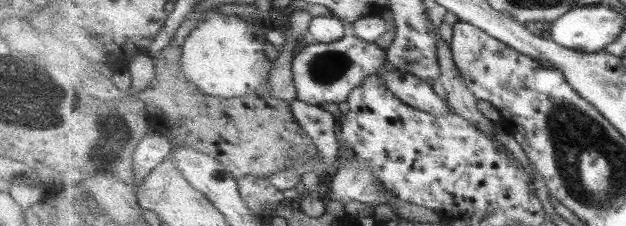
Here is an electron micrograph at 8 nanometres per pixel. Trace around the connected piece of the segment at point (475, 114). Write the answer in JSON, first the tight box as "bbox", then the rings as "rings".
{"bbox":[438,36,494,139],"rings":[[[439,36],[438,57],[441,69],[439,77],[447,93],[447,101],[460,116],[476,124],[477,128],[494,139],[494,122],[485,118],[478,110],[478,97],[468,88],[466,79],[462,77],[456,62],[453,60],[451,45]]]}

